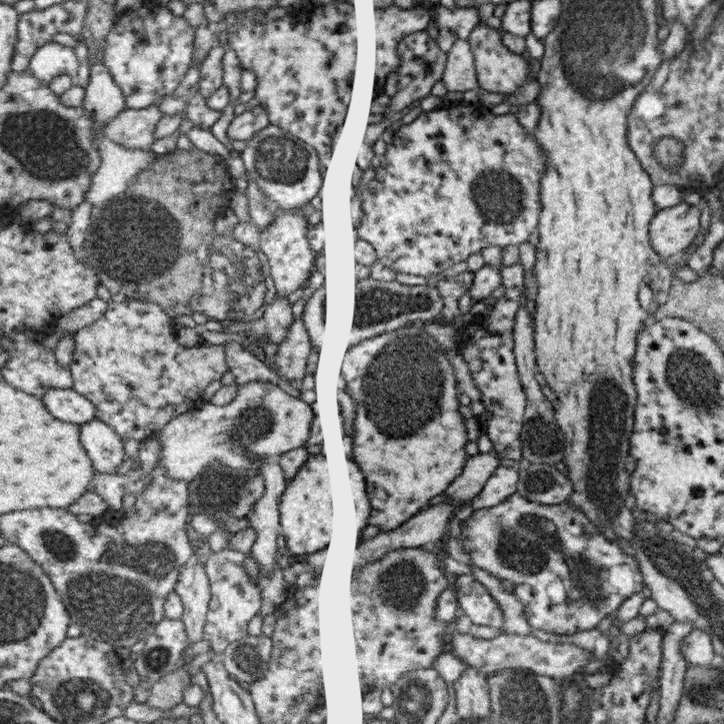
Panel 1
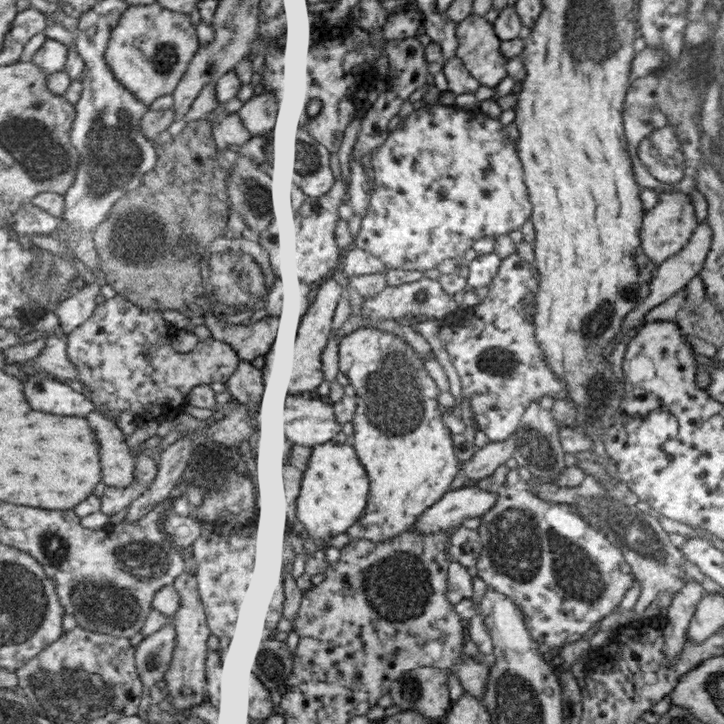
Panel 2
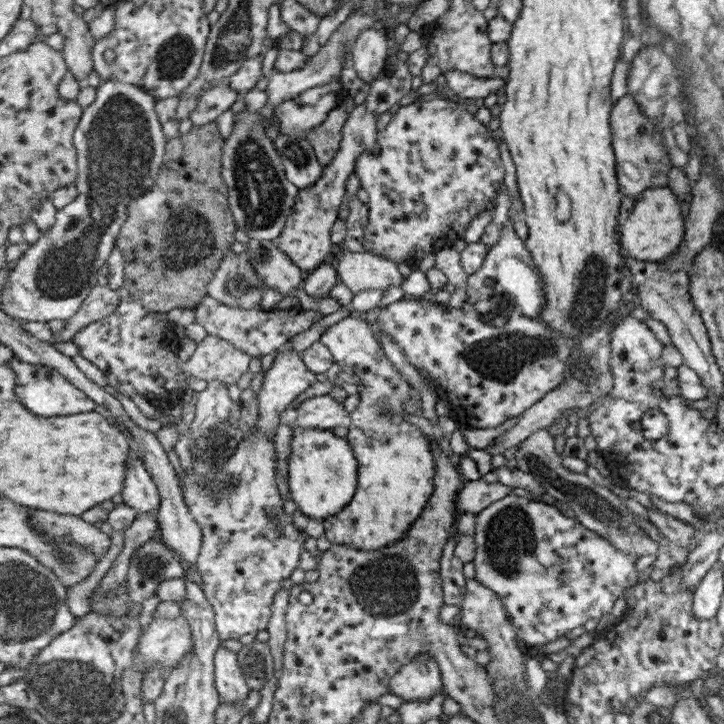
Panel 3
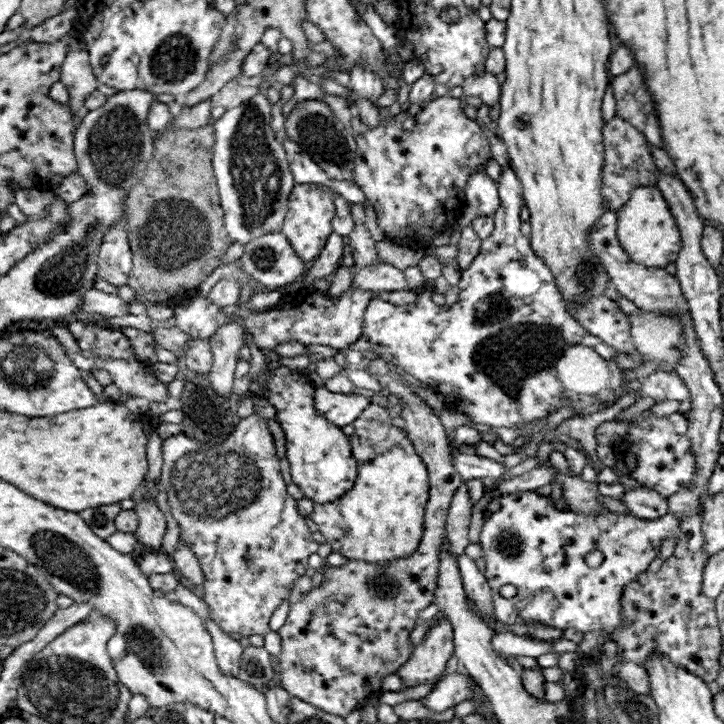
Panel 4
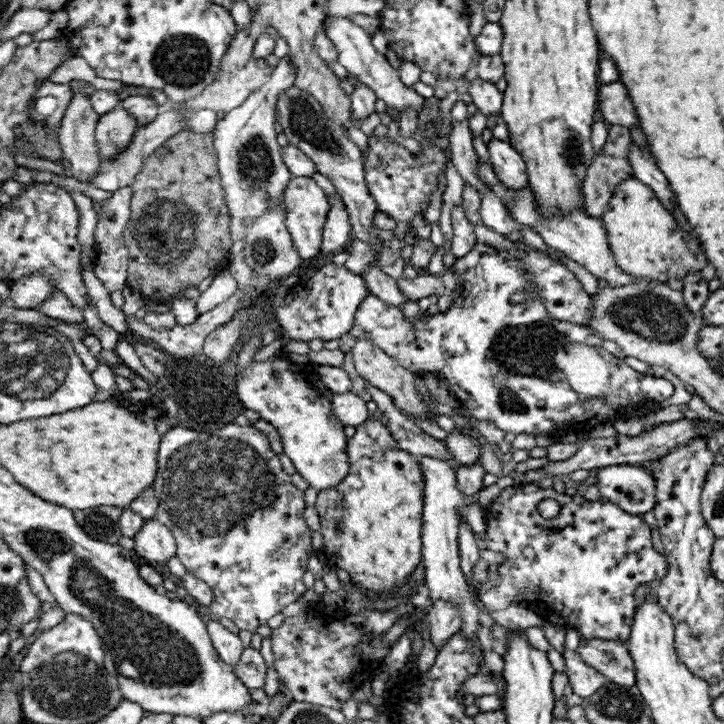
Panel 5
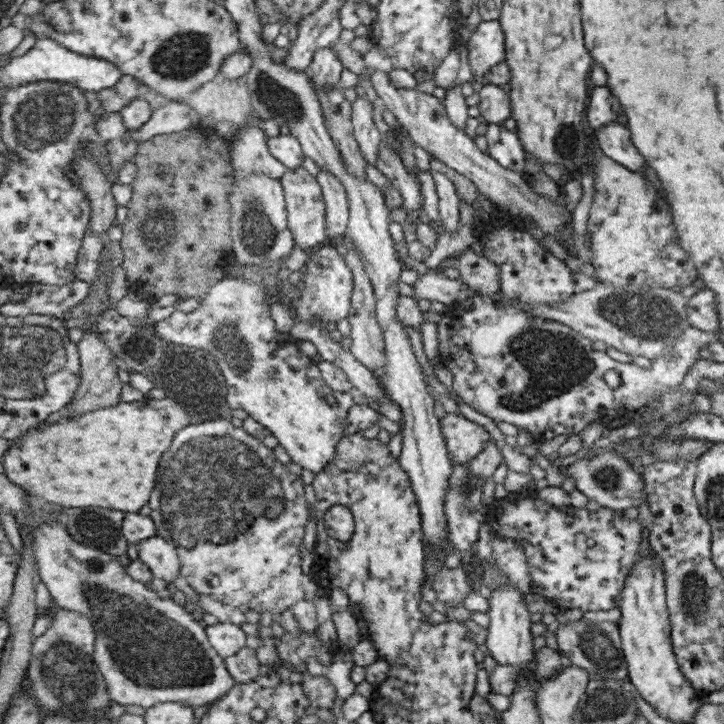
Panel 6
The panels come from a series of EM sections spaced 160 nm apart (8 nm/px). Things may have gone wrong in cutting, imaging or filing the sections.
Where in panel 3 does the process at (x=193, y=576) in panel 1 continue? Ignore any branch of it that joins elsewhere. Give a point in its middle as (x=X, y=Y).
(x=186, y=712)

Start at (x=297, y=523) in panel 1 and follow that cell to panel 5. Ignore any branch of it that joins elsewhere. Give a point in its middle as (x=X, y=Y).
(x=292, y=397)

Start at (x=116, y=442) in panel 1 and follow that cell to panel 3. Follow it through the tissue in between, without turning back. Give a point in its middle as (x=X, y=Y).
(x=143, y=493)

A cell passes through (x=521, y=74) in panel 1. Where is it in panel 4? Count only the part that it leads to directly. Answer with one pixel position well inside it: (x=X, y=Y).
(x=452, y=51)

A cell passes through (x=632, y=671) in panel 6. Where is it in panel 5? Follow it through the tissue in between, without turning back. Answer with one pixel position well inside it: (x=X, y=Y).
(x=681, y=705)

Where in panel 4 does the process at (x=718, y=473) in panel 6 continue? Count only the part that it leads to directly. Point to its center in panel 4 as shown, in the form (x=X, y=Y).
(x=721, y=514)

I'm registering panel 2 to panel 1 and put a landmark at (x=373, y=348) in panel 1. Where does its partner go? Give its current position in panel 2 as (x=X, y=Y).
(x=369, y=348)

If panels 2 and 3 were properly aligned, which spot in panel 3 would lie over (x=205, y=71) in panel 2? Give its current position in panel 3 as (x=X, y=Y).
(x=217, y=72)

